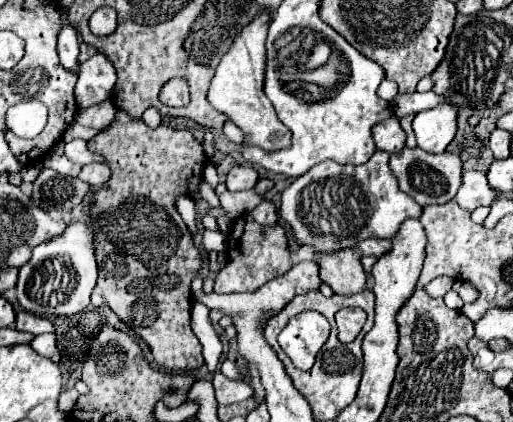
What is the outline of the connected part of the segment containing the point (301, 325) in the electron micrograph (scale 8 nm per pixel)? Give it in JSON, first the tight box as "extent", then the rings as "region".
{"extent":[280,312,330,370],"region":[[[302,312],[294,316],[280,334],[280,346],[296,368],[310,370],[320,348],[330,336],[330,324],[318,312]]]}

